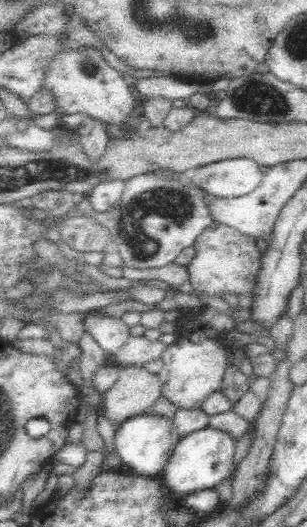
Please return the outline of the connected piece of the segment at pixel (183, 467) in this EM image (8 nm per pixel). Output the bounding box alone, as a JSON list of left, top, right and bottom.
[162,426,234,505]

